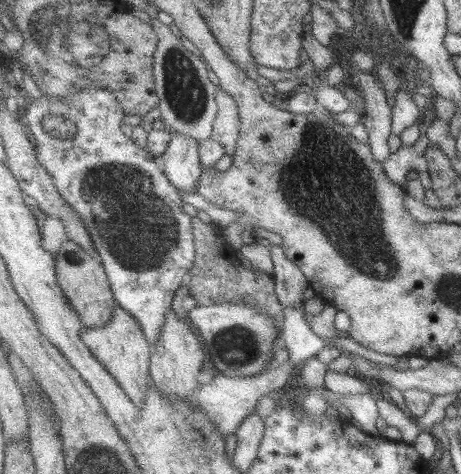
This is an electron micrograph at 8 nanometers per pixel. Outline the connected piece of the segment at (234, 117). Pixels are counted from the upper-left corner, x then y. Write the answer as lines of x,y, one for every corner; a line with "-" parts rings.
220,89
216,95
219,112
214,122
211,139
220,142
226,148
226,154
233,156
237,152
239,130
242,130
242,118
235,98

